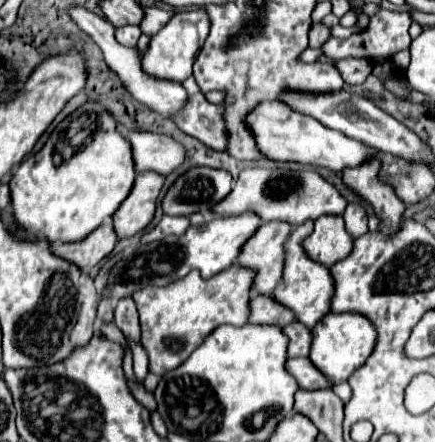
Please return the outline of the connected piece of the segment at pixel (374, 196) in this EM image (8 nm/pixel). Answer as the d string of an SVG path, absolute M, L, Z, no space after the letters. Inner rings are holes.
M374 156L370 158L370 162L364 162L362 166L342 170L342 178L356 194L360 194L364 200L372 204L382 224L390 224L380 230L384 234L392 234L402 224L404 202L394 194L394 188L390 184L380 182L378 172L380 172L380 158Z

